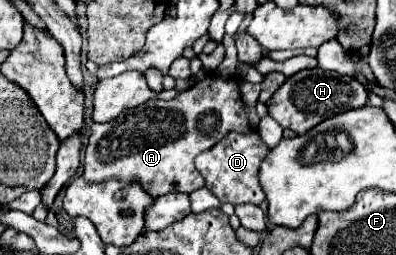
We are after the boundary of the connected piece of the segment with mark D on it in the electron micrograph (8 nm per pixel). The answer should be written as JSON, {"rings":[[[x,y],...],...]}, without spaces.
{"rings":[[[231,131],[217,145],[213,145],[209,151],[203,151],[201,155],[197,155],[195,157],[195,167],[203,175],[205,187],[221,203],[229,201],[233,205],[241,205],[241,203],[259,205],[259,203],[265,201],[265,193],[261,191],[257,173],[259,173],[259,165],[265,159],[267,153],[269,153],[269,147],[261,141],[257,131],[251,131],[251,133]]]}

